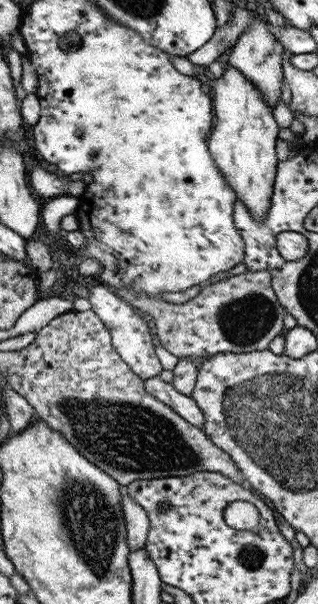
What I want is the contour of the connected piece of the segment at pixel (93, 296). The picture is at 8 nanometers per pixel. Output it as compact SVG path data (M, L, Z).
M95 284L94 288L90 289L89 292L87 300L90 310L101 319L105 328L109 331L111 346L131 370L131 373L142 381L157 377L162 368L157 356L155 356L155 352L153 352L150 329L146 325L145 319L131 306L119 299L113 290L107 286Z

